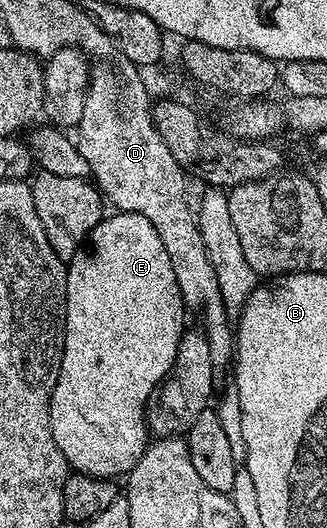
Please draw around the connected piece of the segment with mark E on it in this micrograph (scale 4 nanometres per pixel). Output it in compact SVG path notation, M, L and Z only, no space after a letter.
M116 211L111 215L100 220L99 225L92 230L77 255L67 264L67 317L63 335L63 357L61 358L61 370L57 374L57 386L53 386L49 418L53 430L53 442L57 442L57 450L61 450L68 465L76 473L100 478L123 478L133 470L133 466L137 466L141 454L149 443L145 411L147 399L159 387L161 381L167 377L167 371L177 358L179 339L182 338L185 331L185 323L183 324L185 305L181 298L181 290L177 286L177 274L173 274L173 262L169 262L169 253L165 251L165 242L161 242L161 234L157 234L153 222L149 222L149 218L145 218L141 214L132 212Z

